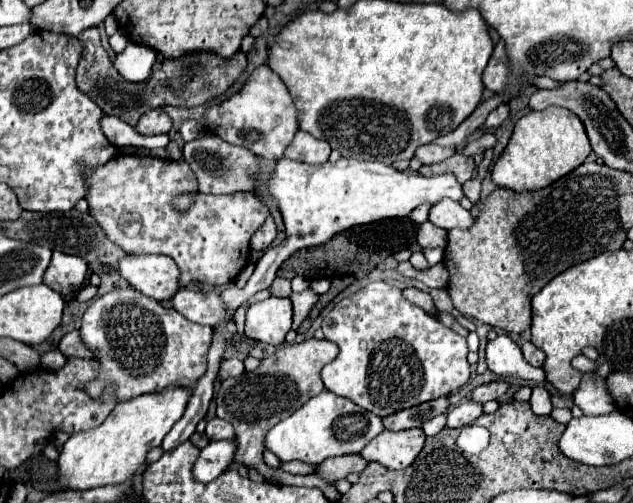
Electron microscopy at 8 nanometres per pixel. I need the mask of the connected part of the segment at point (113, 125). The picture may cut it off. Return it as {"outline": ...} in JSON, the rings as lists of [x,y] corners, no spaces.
{"outline":[[[102,116],[102,128],[114,146],[144,146],[152,150],[166,144],[166,136],[138,136],[130,124],[116,116]]]}

